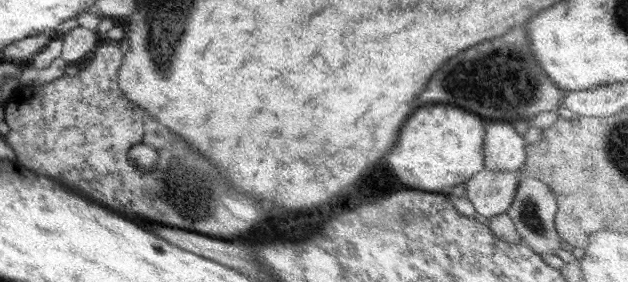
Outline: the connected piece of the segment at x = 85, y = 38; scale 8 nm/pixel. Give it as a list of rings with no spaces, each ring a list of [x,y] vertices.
[[[80,26],[68,31],[62,39],[60,57],[69,65],[83,63],[101,41],[97,32]]]

